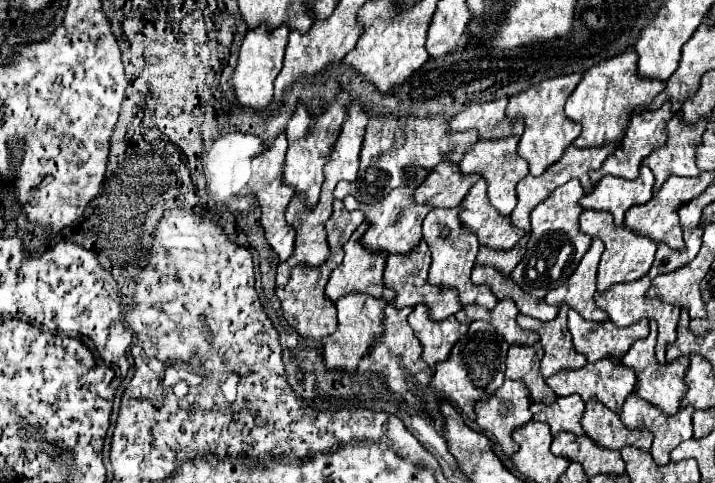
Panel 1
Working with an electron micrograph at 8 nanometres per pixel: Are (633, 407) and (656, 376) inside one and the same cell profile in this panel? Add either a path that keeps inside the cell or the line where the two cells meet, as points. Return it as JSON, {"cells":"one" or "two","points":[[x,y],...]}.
{"cells":"two","points":[[635,391],[638,396],[655,404],[668,416],[676,414],[681,407]]}

